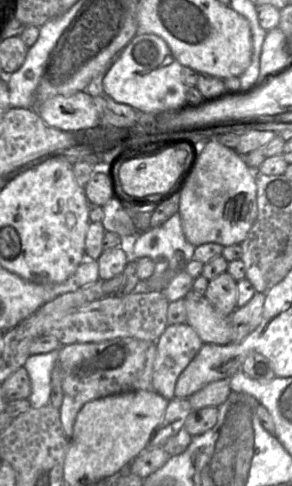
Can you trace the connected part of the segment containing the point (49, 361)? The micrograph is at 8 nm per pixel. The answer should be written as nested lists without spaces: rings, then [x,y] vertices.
[[[56,349],[49,353],[30,355],[24,364],[31,380],[31,394],[28,400],[32,408],[40,408],[49,404],[51,373],[58,359],[58,351],[59,349]]]

